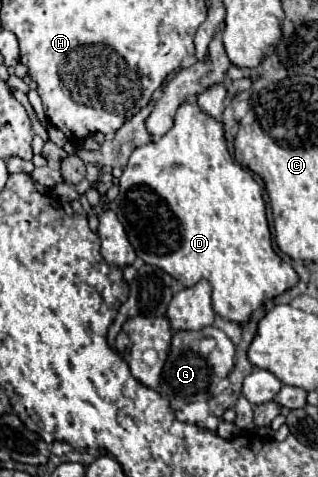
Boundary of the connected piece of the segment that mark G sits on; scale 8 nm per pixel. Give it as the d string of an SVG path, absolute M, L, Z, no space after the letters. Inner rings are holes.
M205 327L201 331L173 331L169 355L165 361L165 375L161 373L161 393L175 397L179 401L189 401L193 395L207 395L217 385L219 379L225 379L235 363L235 345L233 341L217 327ZM203 337L213 337L217 347L209 355L199 353L199 341Z

